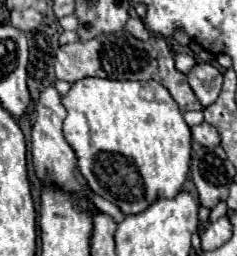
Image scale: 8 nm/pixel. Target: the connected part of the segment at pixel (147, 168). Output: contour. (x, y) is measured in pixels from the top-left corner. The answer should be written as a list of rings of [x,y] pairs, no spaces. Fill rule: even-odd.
[[[82,78],[72,84],[72,90],[62,96],[62,104],[68,112],[64,120],[64,138],[76,152],[78,168],[90,190],[108,202],[116,204],[122,214],[140,214],[150,204],[160,198],[174,198],[186,178],[192,152],[190,128],[172,100],[170,92],[154,82],[130,82],[130,80],[102,80],[102,78]]]

